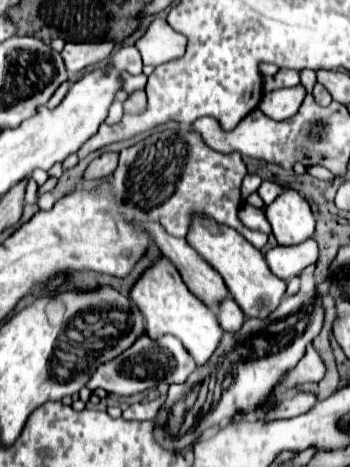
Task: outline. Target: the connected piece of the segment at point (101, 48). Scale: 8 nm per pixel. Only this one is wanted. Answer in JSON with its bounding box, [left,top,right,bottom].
[63,41,115,73]

